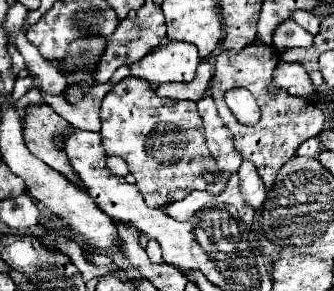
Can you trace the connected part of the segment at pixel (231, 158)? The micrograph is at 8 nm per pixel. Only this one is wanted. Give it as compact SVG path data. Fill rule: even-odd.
M212 85L206 87L206 95L198 101L198 111L204 119L204 129L206 129L206 143L208 149L212 153L212 157L216 159L220 171L230 177L238 171L242 157L234 147L234 135L224 127L222 119L218 117L216 111L216 103L212 97Z

